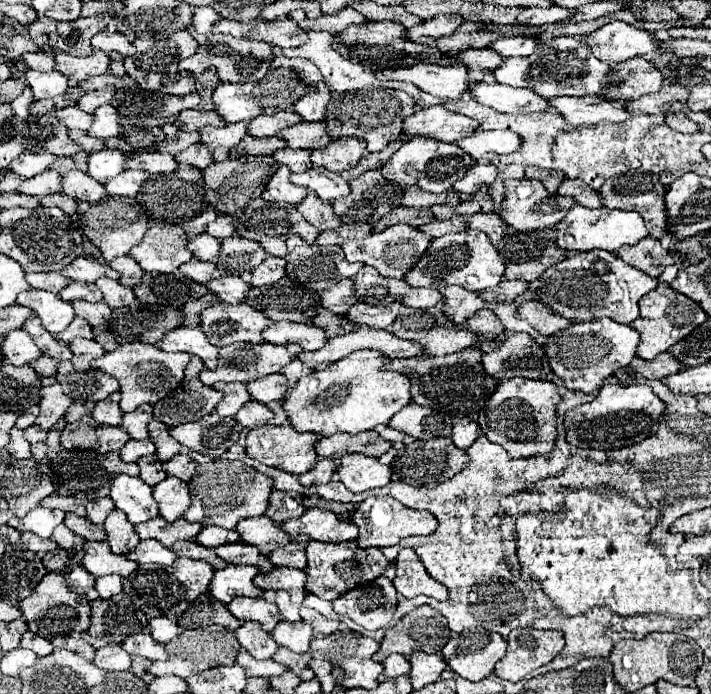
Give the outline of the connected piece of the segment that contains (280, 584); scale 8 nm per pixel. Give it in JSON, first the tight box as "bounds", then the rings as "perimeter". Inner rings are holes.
{"bounds":[255,568,307,604],"perimeter":[[[273,568],[267,574],[257,574],[255,586],[269,592],[269,590],[287,590],[291,600],[301,604],[303,598],[307,596],[303,584],[305,584],[305,572],[303,570],[293,570],[293,568]]]}

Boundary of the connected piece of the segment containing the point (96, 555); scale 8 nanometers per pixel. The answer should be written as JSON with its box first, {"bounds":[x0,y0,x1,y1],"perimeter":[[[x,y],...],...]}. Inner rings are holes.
{"bounds":[81,542,137,576],"perimeter":[[[85,542],[83,544],[85,556],[81,564],[95,576],[103,574],[119,574],[129,576],[137,570],[137,564],[127,560],[127,556],[115,556],[111,548],[107,548],[107,542]]]}

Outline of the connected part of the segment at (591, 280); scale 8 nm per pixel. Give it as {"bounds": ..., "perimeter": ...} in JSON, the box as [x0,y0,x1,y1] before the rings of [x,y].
{"bounds":[539,250,659,324],"perimeter":[[[589,250],[567,256],[563,262],[549,266],[539,280],[539,302],[545,304],[553,314],[563,316],[571,322],[607,316],[619,324],[631,324],[635,318],[639,318],[639,298],[659,284],[655,278],[639,272],[637,268],[623,264],[623,260],[607,250]]]}

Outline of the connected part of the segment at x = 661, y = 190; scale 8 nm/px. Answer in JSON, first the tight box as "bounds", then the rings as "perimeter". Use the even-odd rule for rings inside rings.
{"bounds":[599,170,667,238],"perimeter":[[[629,170],[625,174],[609,178],[599,190],[601,204],[607,208],[617,208],[617,210],[633,210],[639,212],[645,220],[647,232],[651,238],[663,238],[667,232],[667,216],[663,212],[663,196],[665,196],[665,186],[659,182],[655,174],[643,174],[637,170]]]}

